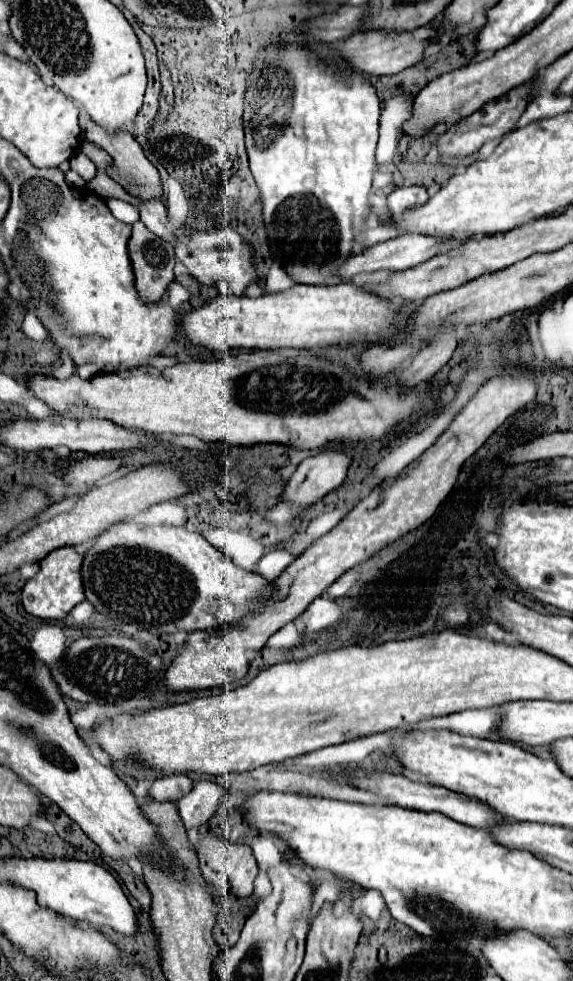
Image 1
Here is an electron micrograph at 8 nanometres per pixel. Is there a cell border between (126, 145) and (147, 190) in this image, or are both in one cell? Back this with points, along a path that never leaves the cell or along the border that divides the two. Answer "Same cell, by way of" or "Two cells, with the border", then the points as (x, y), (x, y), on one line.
Same cell, by way of (150, 187)

